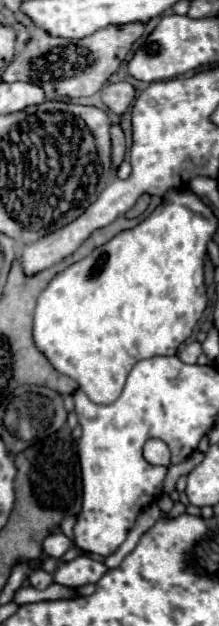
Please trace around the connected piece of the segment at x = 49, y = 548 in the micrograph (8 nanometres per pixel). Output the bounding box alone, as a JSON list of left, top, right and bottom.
[44,533,72,559]

